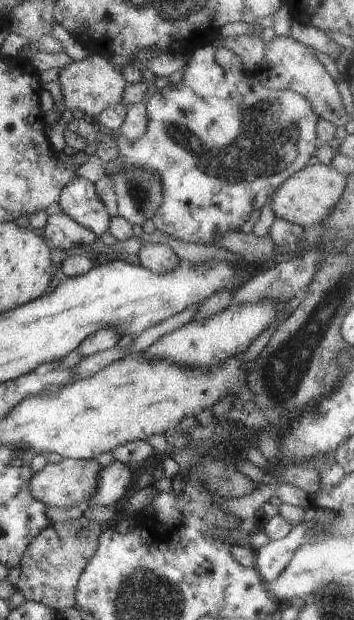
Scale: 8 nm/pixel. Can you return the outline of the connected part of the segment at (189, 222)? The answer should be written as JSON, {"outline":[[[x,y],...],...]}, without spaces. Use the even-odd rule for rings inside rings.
{"outline":[[[211,44],[198,46],[190,53],[190,59],[187,65],[182,69],[182,79],[174,85],[166,85],[160,90],[151,90],[146,96],[145,109],[147,112],[147,125],[143,135],[138,138],[127,139],[120,133],[115,134],[116,146],[118,146],[118,155],[112,161],[103,162],[104,174],[114,177],[117,172],[123,170],[143,170],[150,172],[152,177],[157,178],[160,183],[161,203],[151,218],[154,228],[168,235],[172,239],[179,239],[185,243],[212,244],[214,239],[222,233],[228,231],[237,231],[248,220],[251,211],[259,209],[265,205],[266,197],[272,196],[276,191],[276,187],[282,183],[287,177],[290,177],[295,171],[302,169],[307,161],[314,156],[315,146],[318,144],[315,134],[315,123],[317,115],[310,109],[308,100],[305,100],[300,94],[296,94],[288,90],[266,89],[262,85],[262,81],[255,73],[232,73],[232,71],[224,71],[214,61],[214,50]]]}

